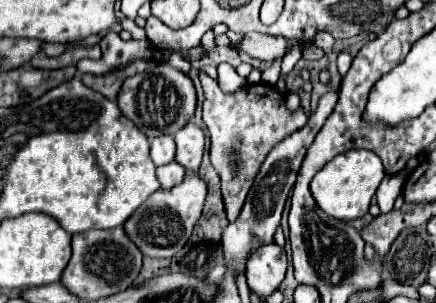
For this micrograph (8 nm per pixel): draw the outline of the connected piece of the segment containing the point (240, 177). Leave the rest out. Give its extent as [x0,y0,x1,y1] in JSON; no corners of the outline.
[200,71,308,223]

